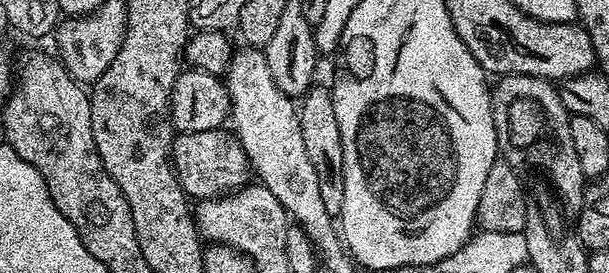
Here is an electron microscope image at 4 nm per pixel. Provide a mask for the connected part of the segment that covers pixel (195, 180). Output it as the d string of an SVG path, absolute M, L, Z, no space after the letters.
M224 128L177 133L171 146L171 160L183 191L193 199L224 197L226 193L235 193L251 177L249 160L239 139Z

